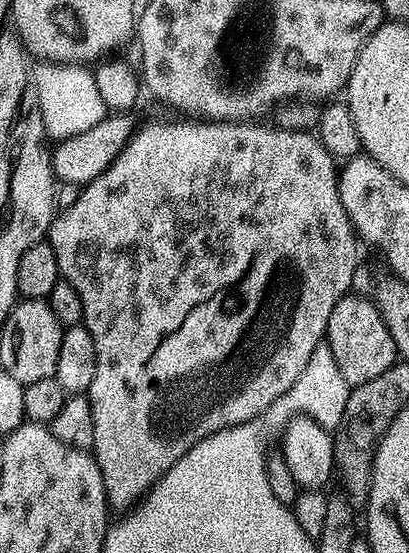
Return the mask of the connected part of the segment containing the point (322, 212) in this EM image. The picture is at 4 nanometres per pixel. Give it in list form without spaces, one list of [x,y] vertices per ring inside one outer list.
[[[207,119],[188,120],[192,121],[156,121],[153,125],[146,126],[145,129],[137,128],[126,143],[126,147],[118,155],[118,159],[114,159],[114,163],[110,163],[110,167],[106,171],[102,171],[102,175],[98,175],[88,185],[83,186],[77,192],[80,194],[65,209],[63,206],[52,218],[52,225],[48,228],[46,238],[48,246],[52,248],[58,259],[61,278],[68,281],[70,287],[74,287],[74,291],[78,291],[78,299],[82,299],[82,311],[84,312],[82,324],[90,331],[90,339],[94,339],[94,352],[98,355],[98,368],[94,371],[94,383],[90,383],[86,394],[90,403],[90,411],[94,415],[94,443],[90,452],[102,471],[102,483],[106,487],[106,499],[113,510],[127,511],[135,507],[139,501],[143,501],[144,496],[149,493],[152,486],[158,483],[158,479],[162,479],[162,475],[166,475],[166,471],[170,471],[170,467],[174,467],[174,463],[178,463],[178,459],[182,459],[182,455],[186,455],[186,451],[190,451],[190,447],[202,443],[202,439],[206,439],[223,429],[257,420],[268,410],[270,403],[274,403],[274,399],[286,395],[286,391],[290,391],[290,387],[294,387],[294,379],[298,379],[298,375],[302,375],[302,371],[306,371],[306,363],[310,363],[310,355],[314,355],[314,347],[318,347],[325,340],[330,323],[330,311],[334,311],[334,303],[338,303],[343,297],[349,296],[351,289],[348,288],[351,287],[352,276],[356,273],[358,238],[356,230],[352,228],[350,219],[346,215],[346,207],[342,207],[338,184],[338,165],[328,154],[326,147],[322,147],[320,138],[316,136],[315,132],[302,129],[281,129],[279,127],[267,129],[266,126],[260,125],[264,123],[233,123],[230,121],[209,121]]]

